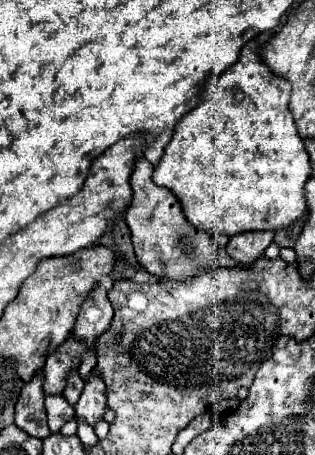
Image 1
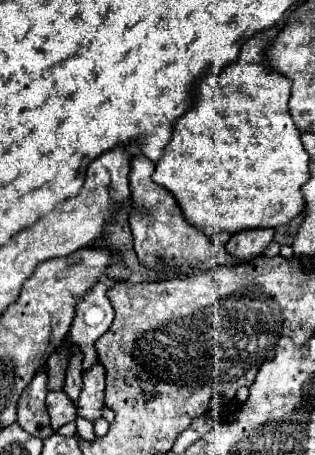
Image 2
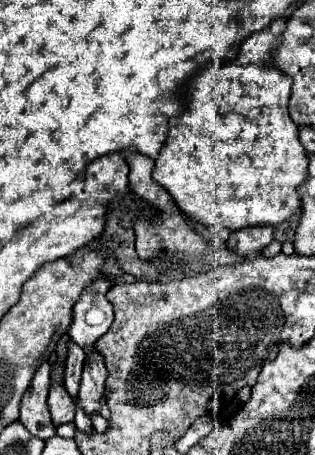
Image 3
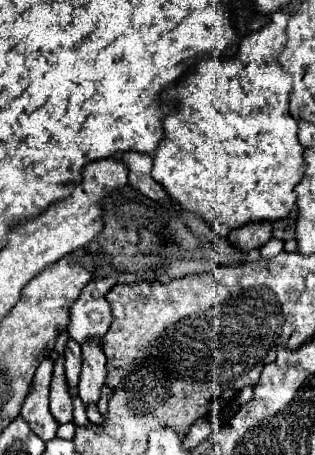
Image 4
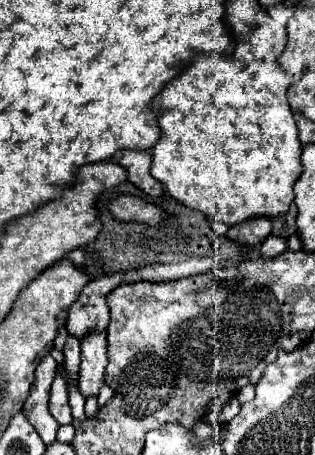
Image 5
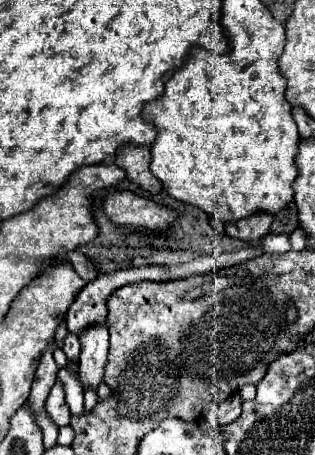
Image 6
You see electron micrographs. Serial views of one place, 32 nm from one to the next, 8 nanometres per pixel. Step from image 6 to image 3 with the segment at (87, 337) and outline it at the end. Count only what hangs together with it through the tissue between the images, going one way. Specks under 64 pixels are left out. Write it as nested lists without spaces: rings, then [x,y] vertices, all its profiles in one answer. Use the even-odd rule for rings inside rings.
[[[94,350],[92,360],[88,362],[88,366],[84,366],[78,394],[78,406],[84,410],[86,416],[100,412],[100,402],[104,398],[104,380],[106,380],[106,366],[102,356]]]

